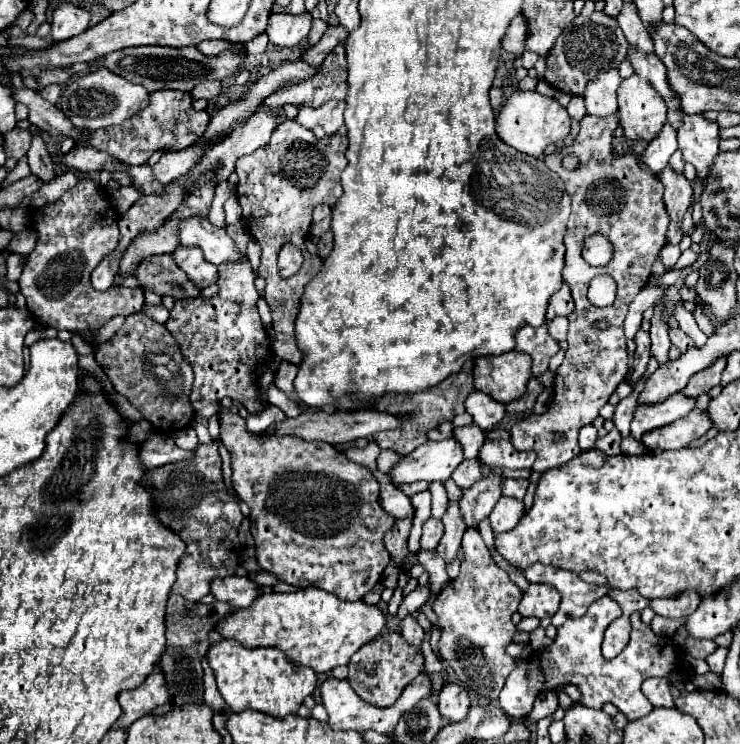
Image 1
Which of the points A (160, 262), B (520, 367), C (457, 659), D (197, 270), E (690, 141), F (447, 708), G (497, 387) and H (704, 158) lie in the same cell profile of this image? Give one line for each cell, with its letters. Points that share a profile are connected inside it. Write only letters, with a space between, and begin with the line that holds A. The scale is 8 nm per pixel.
A
B G
C
D
E H
F

